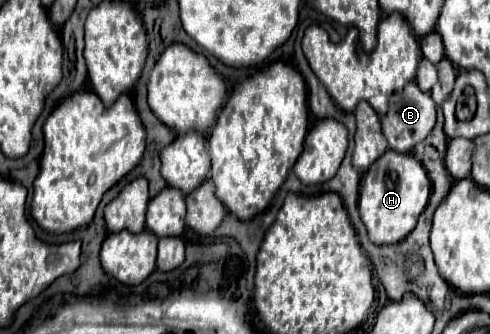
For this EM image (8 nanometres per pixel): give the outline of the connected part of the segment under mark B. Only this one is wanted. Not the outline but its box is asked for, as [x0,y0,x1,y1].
[382,81,436,153]

